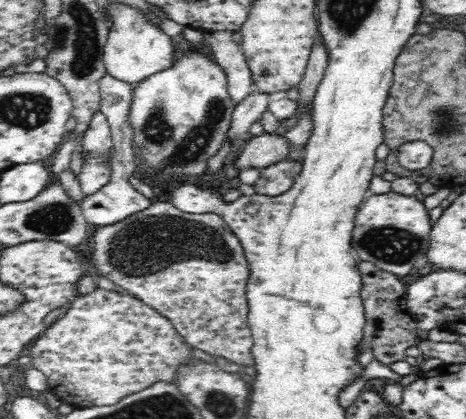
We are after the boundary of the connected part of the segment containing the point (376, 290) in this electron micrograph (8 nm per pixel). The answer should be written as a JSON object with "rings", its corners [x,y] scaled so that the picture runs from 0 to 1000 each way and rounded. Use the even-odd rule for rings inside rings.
{"rings":[[[785,621],[770,628],[770,644],[777,659],[775,709],[785,757],[781,804],[773,816],[775,838],[792,828],[803,833],[803,857],[830,871],[867,859],[871,835],[895,826],[908,800],[908,790],[893,783],[891,752],[876,740],[867,678],[854,668],[850,656],[818,644]]]}

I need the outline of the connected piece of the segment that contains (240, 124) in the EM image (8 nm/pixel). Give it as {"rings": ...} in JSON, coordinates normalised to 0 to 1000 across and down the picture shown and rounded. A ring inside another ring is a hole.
{"rings":[[[543,212],[515,248],[504,253],[496,298],[485,313],[479,339],[498,339],[502,329],[528,320],[536,301],[562,282],[573,265],[577,227]]]}

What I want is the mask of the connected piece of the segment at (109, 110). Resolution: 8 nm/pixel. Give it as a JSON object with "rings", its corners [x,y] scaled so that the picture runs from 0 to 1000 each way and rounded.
{"rings":[[[232,172],[212,191],[212,217],[217,222],[215,263],[227,274],[240,317],[240,411],[234,432],[240,434],[245,444],[258,444],[266,437],[268,444],[275,444],[277,427],[283,415],[292,411],[288,389],[290,370],[283,353],[283,325],[288,325],[288,313],[283,313],[283,298],[279,298],[279,248],[283,248],[285,215],[288,200],[253,191],[240,184]]]}

